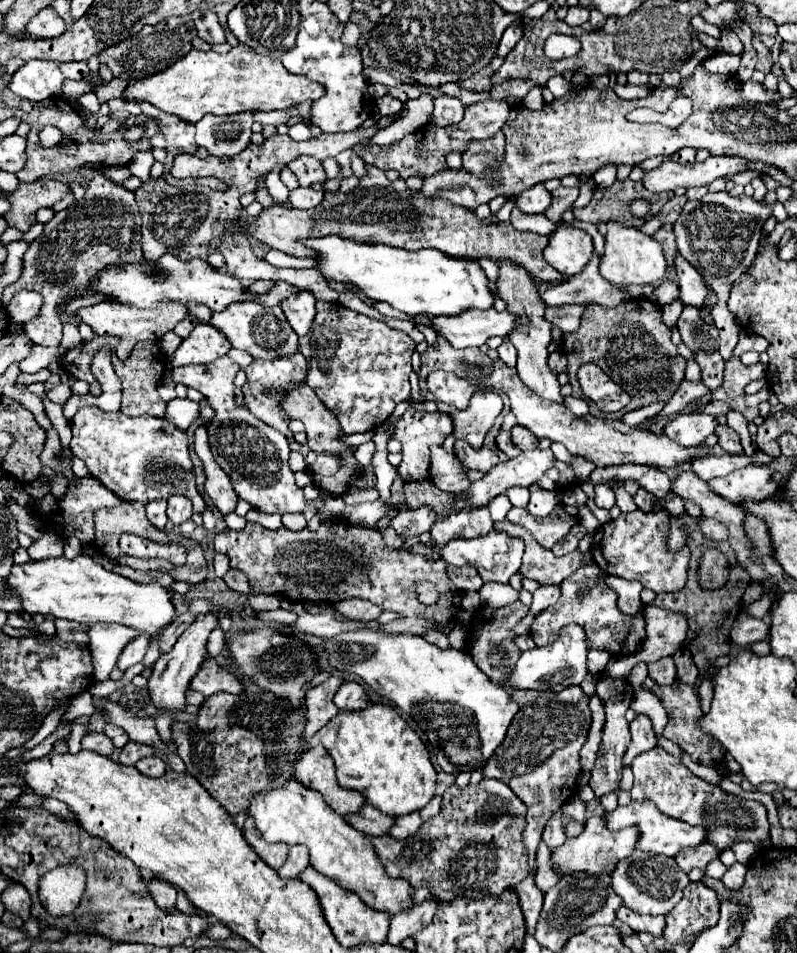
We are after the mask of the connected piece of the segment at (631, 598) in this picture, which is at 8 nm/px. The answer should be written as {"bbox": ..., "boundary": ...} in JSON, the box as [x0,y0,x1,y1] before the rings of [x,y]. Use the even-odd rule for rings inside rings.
{"bbox":[602,576,642,616],"boundary":[[[604,576],[602,580],[618,592],[618,596],[620,596],[618,598],[618,608],[624,614],[634,616],[642,610],[642,600],[640,600],[642,586],[638,586],[638,582],[626,582],[624,578],[610,578],[610,576]]]}

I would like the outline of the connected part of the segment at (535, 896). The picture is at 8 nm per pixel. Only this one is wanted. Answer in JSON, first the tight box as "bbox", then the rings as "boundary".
{"bbox":[514,872,544,934],"boundary":[[[530,872],[530,878],[526,878],[524,882],[520,882],[514,890],[516,890],[518,898],[520,898],[522,914],[524,914],[524,920],[526,920],[526,934],[534,934],[534,926],[536,926],[540,910],[542,910],[544,894],[536,888],[532,872]]]}

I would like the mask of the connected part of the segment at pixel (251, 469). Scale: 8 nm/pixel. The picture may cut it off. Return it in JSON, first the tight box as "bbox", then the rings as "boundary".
{"bbox":[172,358,306,512],"boundary":[[[226,358],[214,360],[210,364],[190,364],[172,368],[172,380],[180,380],[182,384],[196,388],[204,394],[204,398],[210,402],[210,406],[216,410],[216,416],[210,420],[208,436],[210,446],[216,462],[230,474],[234,482],[234,490],[240,494],[242,500],[250,502],[254,508],[260,508],[264,512],[302,512],[306,508],[306,498],[303,490],[300,490],[294,482],[294,474],[288,466],[288,438],[280,434],[278,430],[270,428],[262,420],[256,420],[254,414],[248,408],[238,408],[234,404],[234,378],[238,374],[240,366]]]}

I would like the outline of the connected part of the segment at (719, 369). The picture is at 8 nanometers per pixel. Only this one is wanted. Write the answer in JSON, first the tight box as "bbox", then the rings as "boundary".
{"bbox":[678,306,724,390],"boundary":[[[684,306],[684,312],[678,320],[678,332],[682,334],[682,342],[694,352],[694,358],[702,372],[702,382],[716,390],[722,386],[724,360],[718,352],[720,334],[714,324],[706,324],[700,318],[700,308]]]}

